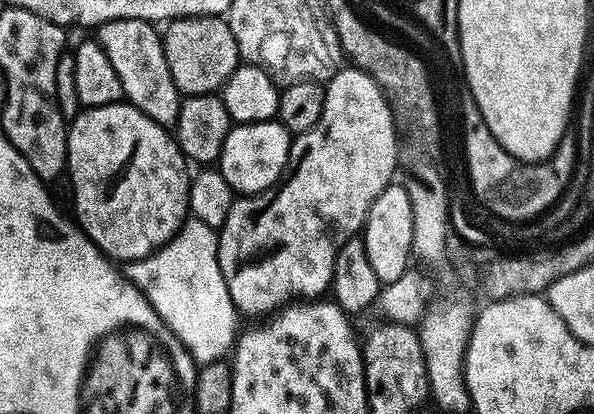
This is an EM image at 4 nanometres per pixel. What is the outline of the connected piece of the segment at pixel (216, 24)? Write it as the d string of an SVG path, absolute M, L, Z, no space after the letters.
M184 16L181 20L170 21L166 25L167 33L162 33L163 53L165 62L169 66L169 74L177 86L177 90L184 97L210 96L218 93L227 80L240 67L237 42L233 38L233 30L229 30L223 16Z

